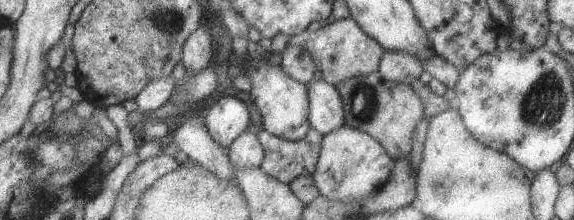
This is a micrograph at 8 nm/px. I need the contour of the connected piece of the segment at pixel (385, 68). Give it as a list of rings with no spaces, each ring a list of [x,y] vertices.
[[[383,51],[379,65],[381,76],[388,81],[412,85],[423,73],[422,62],[405,52]]]

